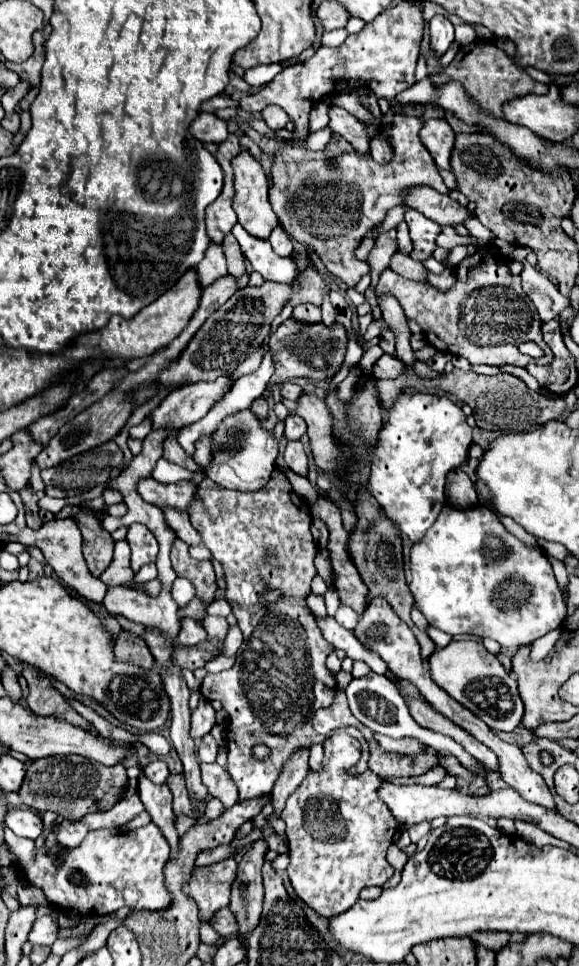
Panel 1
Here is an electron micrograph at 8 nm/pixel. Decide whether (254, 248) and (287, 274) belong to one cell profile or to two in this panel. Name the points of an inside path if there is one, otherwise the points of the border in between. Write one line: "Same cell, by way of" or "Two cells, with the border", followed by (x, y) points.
Same cell, by way of (272, 257)

